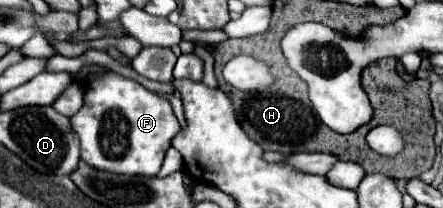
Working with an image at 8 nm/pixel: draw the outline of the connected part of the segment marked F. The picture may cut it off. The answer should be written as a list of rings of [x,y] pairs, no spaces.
[[[107,73],[87,85],[85,105],[71,117],[71,125],[81,141],[81,159],[89,167],[147,177],[159,173],[171,139],[179,131],[179,121],[167,99],[117,73]]]

